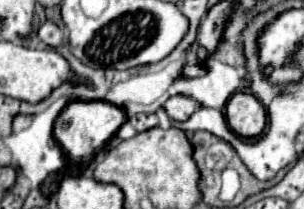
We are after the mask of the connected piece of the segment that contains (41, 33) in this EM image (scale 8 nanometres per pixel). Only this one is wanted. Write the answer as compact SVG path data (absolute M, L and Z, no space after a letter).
M44 21L38 29L38 37L48 45L48 47L60 47L64 41L62 31L52 23L52 21Z

